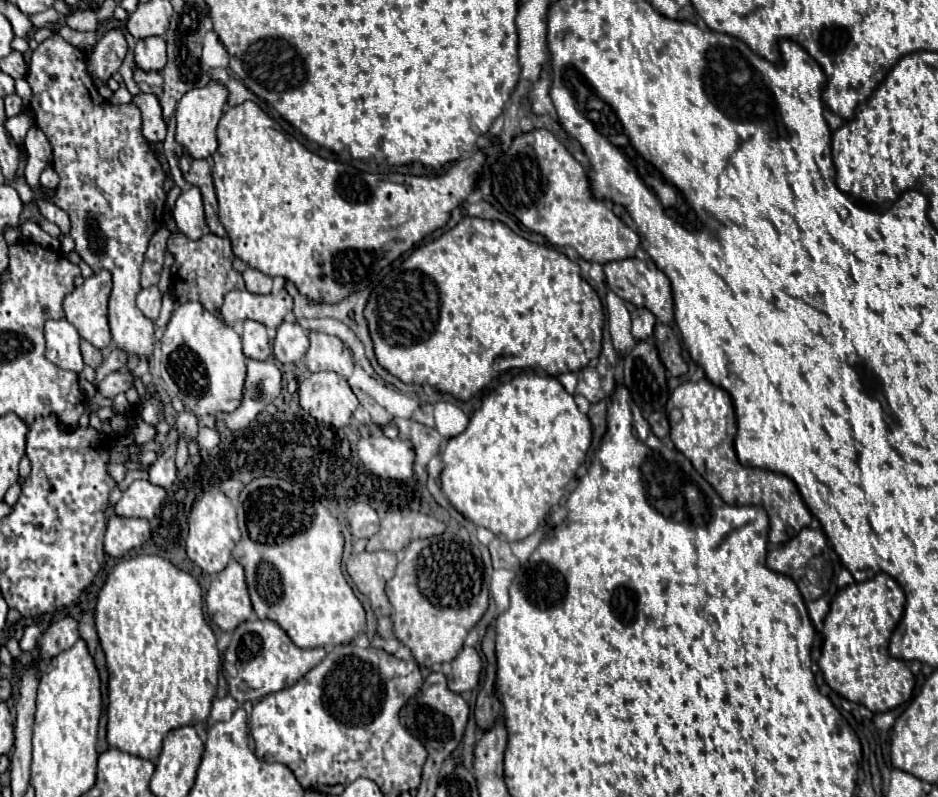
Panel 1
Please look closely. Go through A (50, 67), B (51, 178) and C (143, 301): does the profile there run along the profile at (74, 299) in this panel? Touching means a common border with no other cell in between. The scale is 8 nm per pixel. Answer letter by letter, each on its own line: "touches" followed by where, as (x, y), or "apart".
A: touches (108, 301)
B: apart
C: apart

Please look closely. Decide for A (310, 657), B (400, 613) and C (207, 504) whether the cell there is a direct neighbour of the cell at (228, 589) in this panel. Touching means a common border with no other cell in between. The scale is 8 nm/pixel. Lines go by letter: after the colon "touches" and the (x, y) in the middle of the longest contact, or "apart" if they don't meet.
A: touches (240, 624)
B: apart
C: touches (223, 569)

